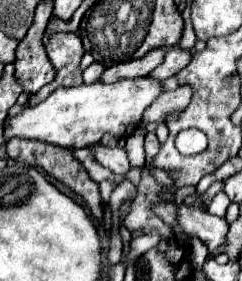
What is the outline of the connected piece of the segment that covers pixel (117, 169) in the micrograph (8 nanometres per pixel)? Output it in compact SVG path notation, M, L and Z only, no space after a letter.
M99 142L97 144L89 144L87 148L93 154L95 162L99 162L105 168L109 168L113 174L119 174L119 176L127 174L129 158L127 158L125 148L109 148L109 146L103 146Z

